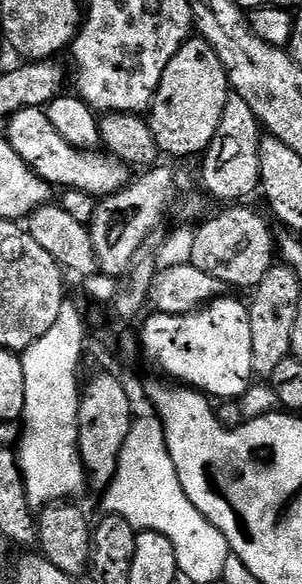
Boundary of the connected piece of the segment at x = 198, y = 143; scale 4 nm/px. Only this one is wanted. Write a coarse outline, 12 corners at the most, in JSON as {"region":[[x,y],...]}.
{"region":[[188,38],[149,122],[160,152],[202,156],[228,94],[213,45]]}

